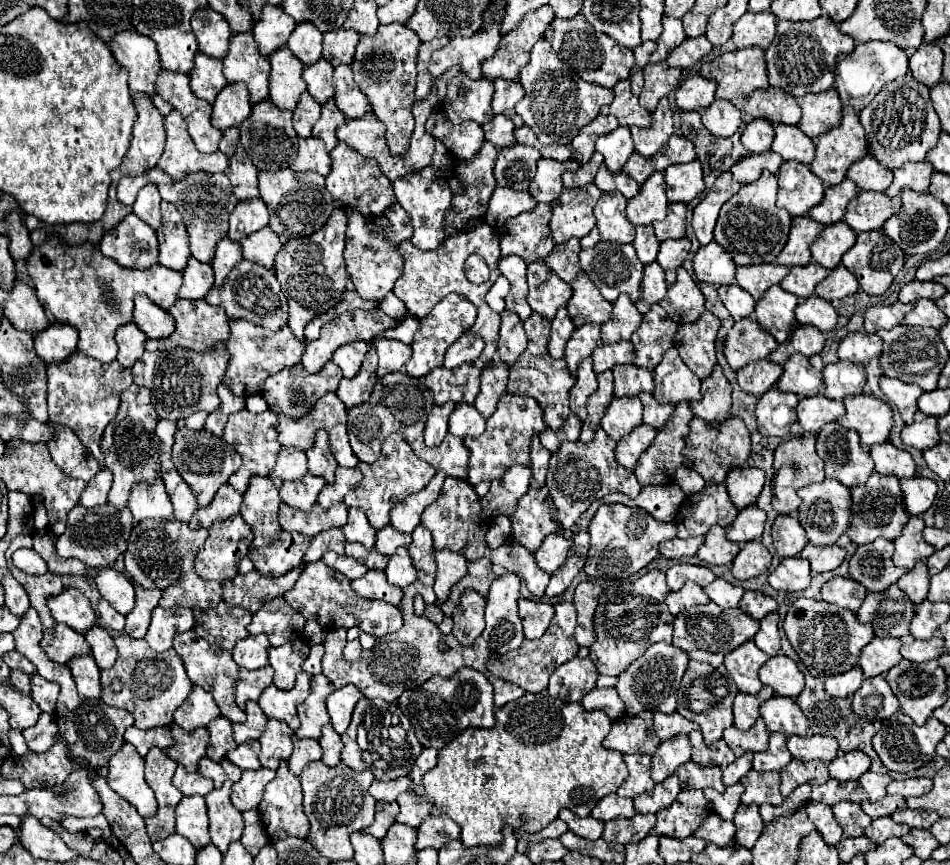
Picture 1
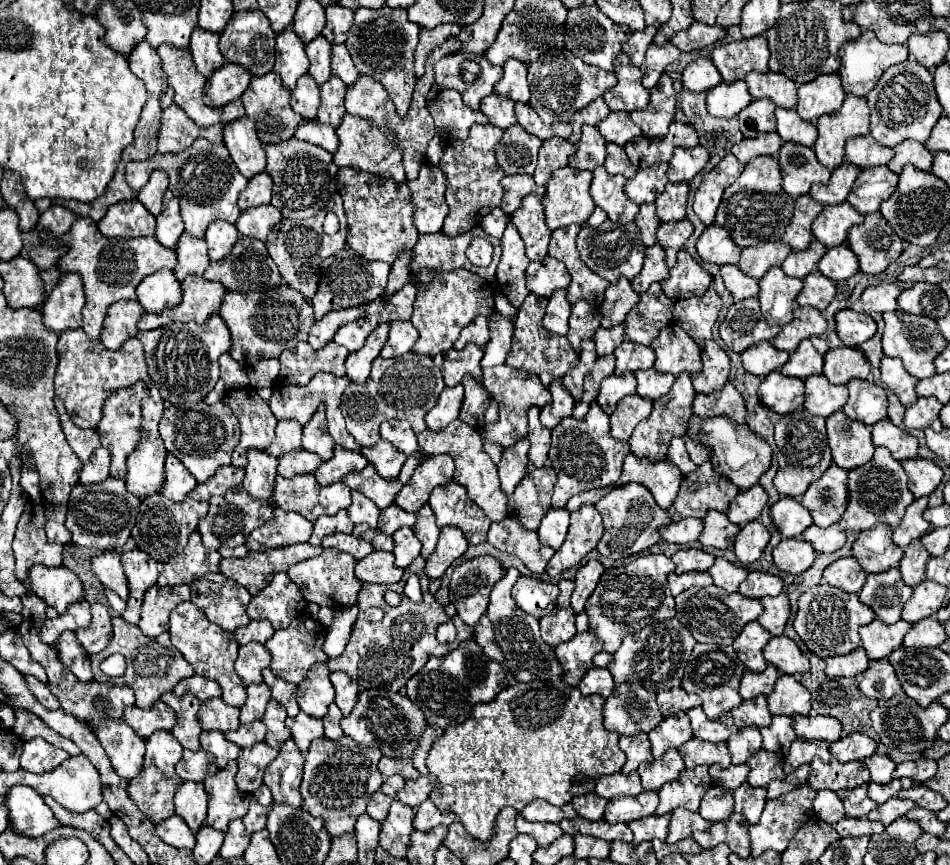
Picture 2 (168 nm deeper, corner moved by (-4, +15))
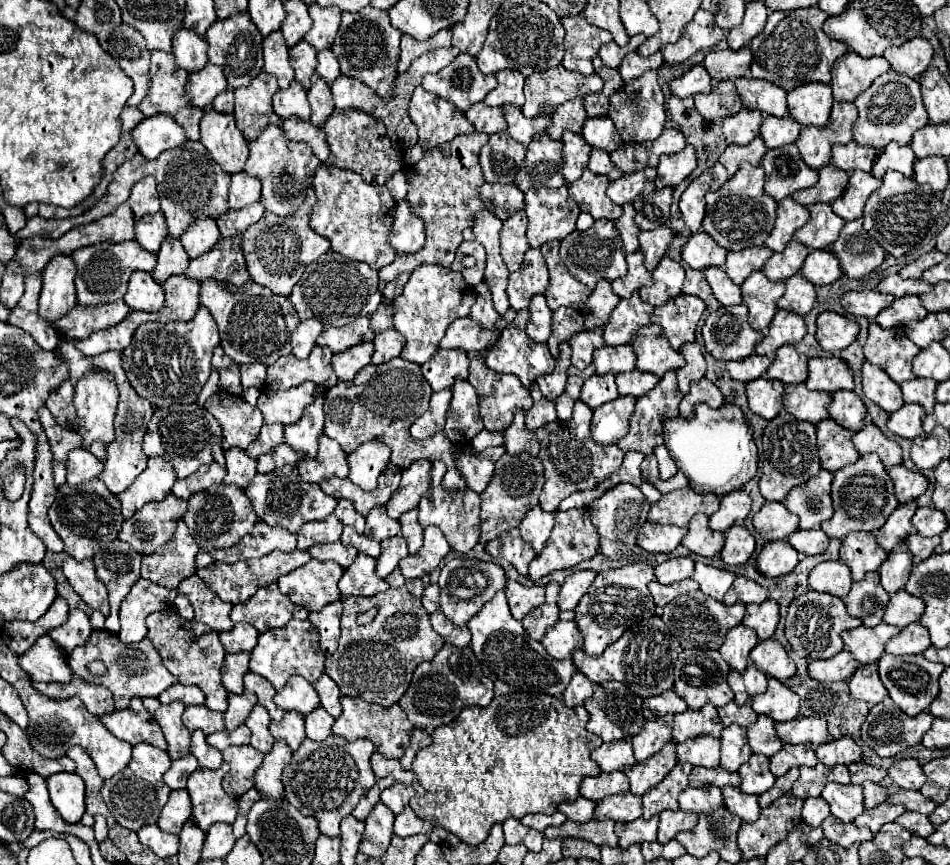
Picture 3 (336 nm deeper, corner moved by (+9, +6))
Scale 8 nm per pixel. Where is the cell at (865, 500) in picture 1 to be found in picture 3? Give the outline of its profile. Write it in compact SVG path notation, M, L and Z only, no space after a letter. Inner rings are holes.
M875 453L861 455L857 463L847 465L845 469L839 469L833 477L833 489L831 489L831 499L833 499L833 517L821 525L821 529L829 537L845 539L853 531L861 531L863 527L871 527L871 533L877 535L877 531L885 525L889 515L897 509L897 499L893 493L893 481L887 475L885 467L881 465L879 457Z

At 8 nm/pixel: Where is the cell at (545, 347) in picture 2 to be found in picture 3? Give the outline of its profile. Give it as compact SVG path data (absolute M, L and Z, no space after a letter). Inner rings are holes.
M521 309L515 313L515 319L503 329L501 337L497 339L497 343L489 349L487 353L487 367L493 369L493 371L499 371L499 373L511 373L511 375L517 375L519 381L525 385L525 387L531 387L531 383L541 377L541 375L549 375L553 373L555 369L555 359L551 357L549 349L547 349L547 343L535 343L525 327L529 323L529 309Z

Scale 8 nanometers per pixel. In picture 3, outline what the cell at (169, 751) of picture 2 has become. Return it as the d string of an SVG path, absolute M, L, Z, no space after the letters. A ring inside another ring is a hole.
M139 743L133 747L131 763L121 773L117 773L109 781L105 781L105 785L101 789L105 805L111 809L111 815L123 827L127 827L131 831L139 831L147 823L157 823L159 813L171 793L171 789L163 781L163 773L169 769L169 765L171 765L171 759L163 749L157 749L147 743Z

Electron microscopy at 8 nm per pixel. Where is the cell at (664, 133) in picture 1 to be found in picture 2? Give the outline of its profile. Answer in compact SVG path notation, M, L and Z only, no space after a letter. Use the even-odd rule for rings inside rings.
M664 72L660 78L660 84L656 84L650 90L650 102L644 110L630 112L630 118L642 128L644 136L656 138L664 136L668 132L670 122L674 120L674 88L672 88L672 78Z

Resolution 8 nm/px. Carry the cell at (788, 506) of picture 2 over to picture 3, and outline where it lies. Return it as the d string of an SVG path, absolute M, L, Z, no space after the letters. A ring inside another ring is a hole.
M765 503L753 517L753 527L765 541L783 541L799 529L795 513L791 513L783 503Z

